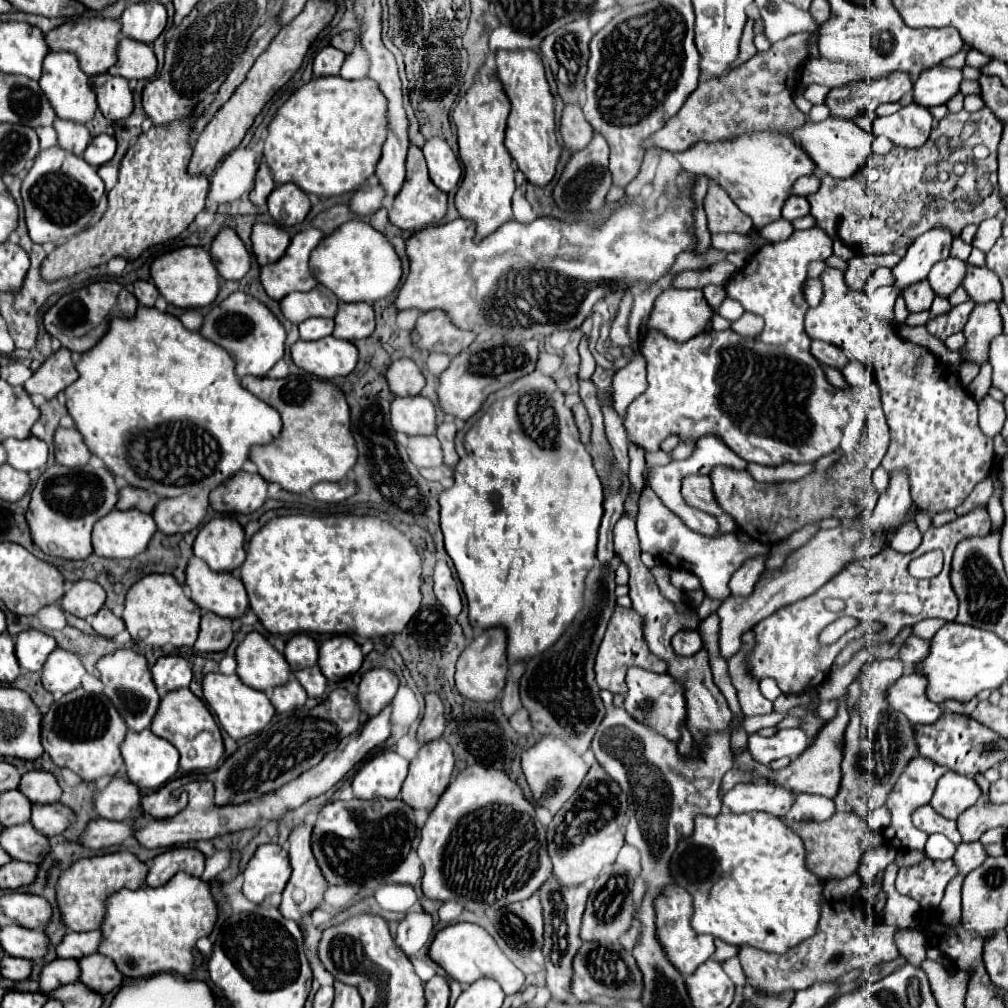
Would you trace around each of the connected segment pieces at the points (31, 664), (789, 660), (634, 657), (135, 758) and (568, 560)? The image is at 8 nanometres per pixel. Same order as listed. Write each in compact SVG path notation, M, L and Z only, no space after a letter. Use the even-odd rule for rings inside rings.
M23 631L17 635L15 655L25 671L41 671L45 659L55 649L55 639L43 631Z
M975 509L955 519L953 523L947 523L943 527L931 527L923 535L923 543L915 553L903 555L887 547L887 551L879 553L877 557L851 561L841 573L837 573L819 591L796 603L781 607L751 629L755 633L755 645L747 655L747 669L751 677L755 677L757 681L771 677L777 681L783 693L793 693L793 695L799 695L823 683L829 677L837 653L847 645L849 639L855 639L859 637L859 633L863 633L859 627L853 627L837 643L829 647L821 647L817 643L819 631L841 615L855 617L859 625L873 625L877 621L883 623L885 625L883 641L893 639L905 625L915 625L927 617L953 621L957 617L957 595L949 581L949 567L951 567L955 545L961 539L983 537L989 531L991 531L991 521L987 509ZM931 549L941 549L945 553L945 565L941 575L937 575L935 579L913 579L907 571L907 565L911 563L911 559L921 557Z
M617 607L611 621L609 621L609 627L607 627L607 633L599 645L599 651L597 651L597 659L595 659L595 681L601 689L607 689L611 693L621 693L625 695L627 693L627 687L625 687L625 673L629 667L641 667L641 669L647 669L647 671L653 671L653 673L665 673L667 671L667 663L661 661L659 657L651 655L645 639L643 639L643 619L635 613L635 611L627 611L623 607Z
M143 729L143 731L129 731L127 737L123 739L123 743L119 745L121 749L121 755L123 755L123 761L125 761L125 767L127 767L127 777L131 783L135 783L139 789L159 789L163 787L167 781L171 781L179 769L179 753L177 749L161 739L161 737L155 737L149 729Z
M533 371L523 375L519 381L513 381L511 385L491 393L491 397L483 403L479 413L475 413L463 429L463 437L457 439L459 447L459 463L455 467L455 485L451 489L445 489L439 495L441 505L441 529L445 535L445 549L449 557L455 563L457 575L463 583L463 591L467 595L469 603L469 621L471 625L479 625L481 629L489 627L505 627L507 629L507 655L509 659L531 659L547 645L553 645L559 639L559 633L571 625L575 613L581 609L583 601L583 589L585 589L585 575L593 567L593 557L597 549L597 531L603 517L603 485L599 481L599 475L593 467L593 457L587 453L585 445L579 439L579 429L575 427L571 409L565 407L565 395L557 387L557 383L543 375L541 371ZM535 435L543 435L543 443L537 441Z

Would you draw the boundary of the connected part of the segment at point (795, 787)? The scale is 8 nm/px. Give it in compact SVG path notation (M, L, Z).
M847 697L839 699L839 711L837 711L835 719L825 723L825 727L819 731L815 743L807 751L803 751L797 759L793 759L787 769L773 771L767 765L759 765L759 763L751 761L751 755L747 751L743 751L743 753L739 753L735 757L735 767L743 769L743 771L751 771L757 777L769 777L773 783L787 785L791 791L815 793L815 795L823 795L823 797L833 799L837 795L837 791L839 791L839 785L841 785L841 759L843 759L841 739L843 739L843 733L845 733L845 727L847 727L847 705L845 705L845 699Z

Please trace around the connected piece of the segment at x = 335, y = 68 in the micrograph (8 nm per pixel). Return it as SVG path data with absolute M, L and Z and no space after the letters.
M327 45L321 49L313 61L313 73L319 75L339 75L339 69L343 65L345 53L339 53L339 49Z

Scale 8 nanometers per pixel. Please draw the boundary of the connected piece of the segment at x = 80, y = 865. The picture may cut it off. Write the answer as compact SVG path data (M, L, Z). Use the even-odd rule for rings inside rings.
M117 851L109 855L79 859L67 871L61 873L57 883L57 903L63 913L63 923L71 931L93 931L103 923L105 901L119 889L141 889L145 885L149 867L129 851Z

